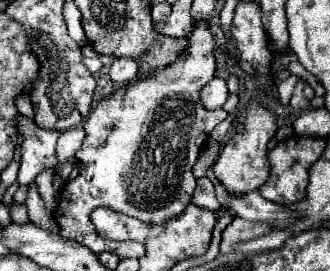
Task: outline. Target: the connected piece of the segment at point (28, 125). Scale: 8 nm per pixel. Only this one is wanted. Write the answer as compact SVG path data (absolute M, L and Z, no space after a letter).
M19 117L19 131L23 133L21 145L21 169L19 169L19 185L29 185L35 181L43 169L49 169L53 175L57 173L57 155L55 143L59 133L45 131L33 125L27 117Z

